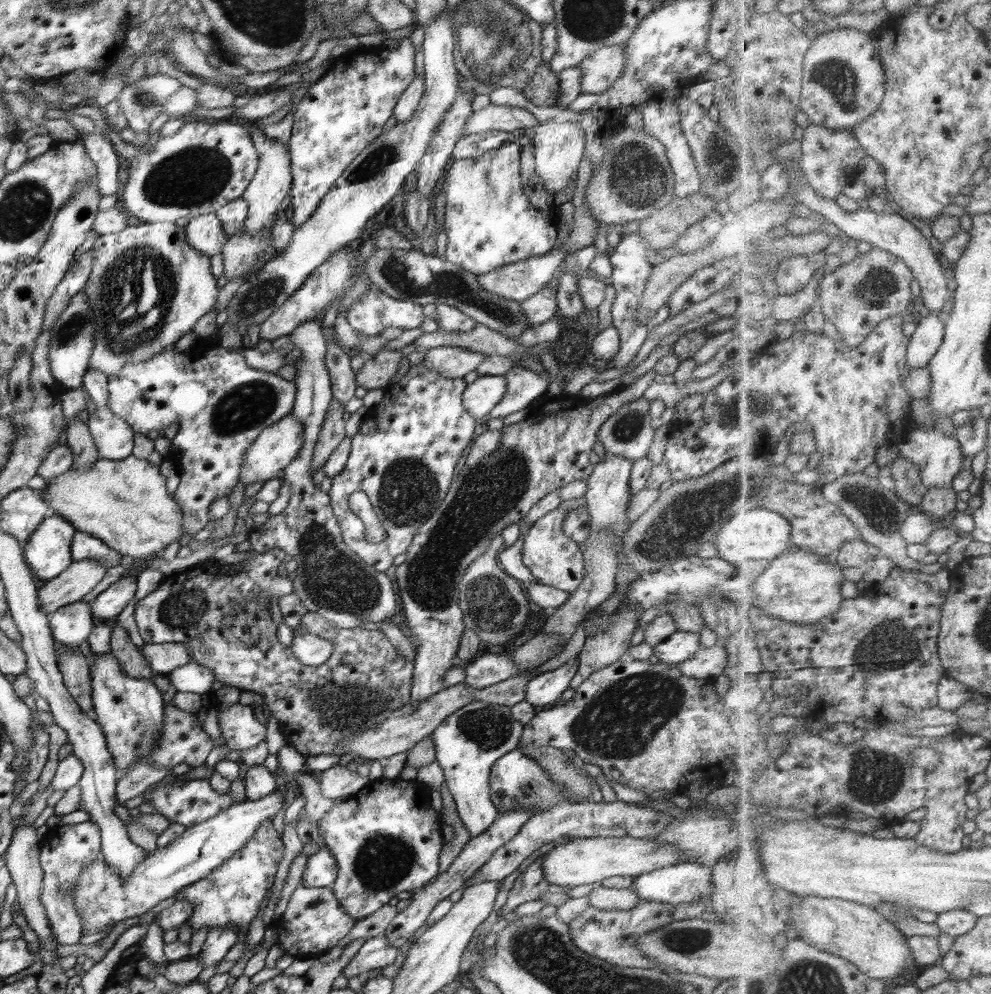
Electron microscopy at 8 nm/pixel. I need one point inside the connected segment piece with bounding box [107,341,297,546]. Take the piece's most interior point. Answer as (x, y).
(221, 404)

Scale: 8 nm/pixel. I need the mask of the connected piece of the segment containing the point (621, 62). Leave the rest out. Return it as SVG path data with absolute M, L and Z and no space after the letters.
M621 45L602 47L587 56L579 66L582 74L580 77L580 93L600 94L610 89L619 80L625 70L625 50Z

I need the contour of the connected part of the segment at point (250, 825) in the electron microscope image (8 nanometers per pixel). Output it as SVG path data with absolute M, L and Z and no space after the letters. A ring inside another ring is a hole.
M274 792L261 800L247 799L234 803L231 808L220 812L220 815L186 829L175 841L164 847L157 847L154 853L148 853L126 879L120 879L118 870L108 866L103 857L89 862L78 877L72 893L82 929L87 930L86 934L92 934L104 930L108 924L131 916L140 916L162 900L172 898L189 885L208 877L215 868L232 858L254 836L264 821L272 820L274 815L284 808L284 799Z

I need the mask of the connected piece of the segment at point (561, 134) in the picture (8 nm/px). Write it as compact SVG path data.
M571 120L560 123L540 124L530 134L535 148L536 172L544 183L544 188L552 196L556 196L576 182L578 164L580 164L580 160L582 160L585 153L584 131L578 123Z

